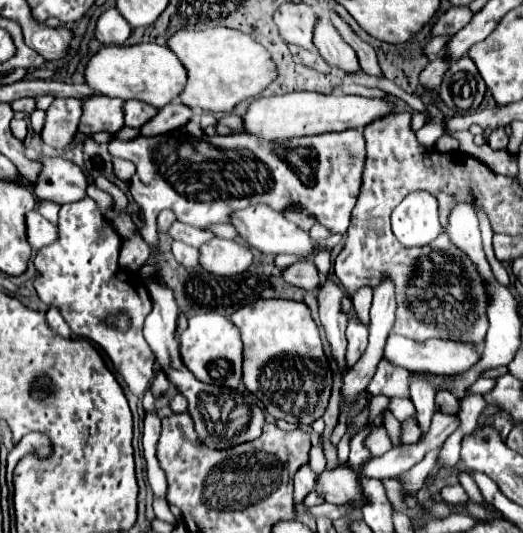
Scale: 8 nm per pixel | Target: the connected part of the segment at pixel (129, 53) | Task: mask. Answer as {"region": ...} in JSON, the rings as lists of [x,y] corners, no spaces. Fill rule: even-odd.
{"region":[[[137,43],[137,45],[111,45],[103,47],[85,69],[85,79],[91,89],[107,97],[119,97],[123,101],[137,99],[149,103],[157,109],[175,101],[187,83],[187,69],[177,59],[177,55],[157,43]]]}

